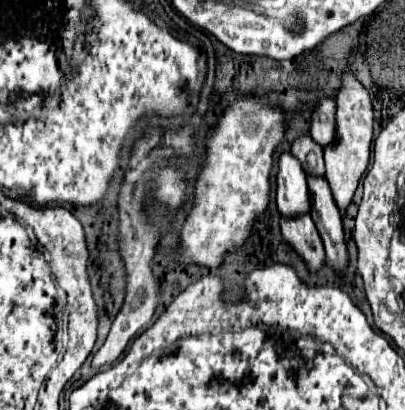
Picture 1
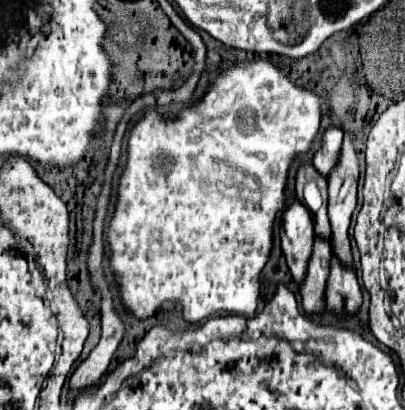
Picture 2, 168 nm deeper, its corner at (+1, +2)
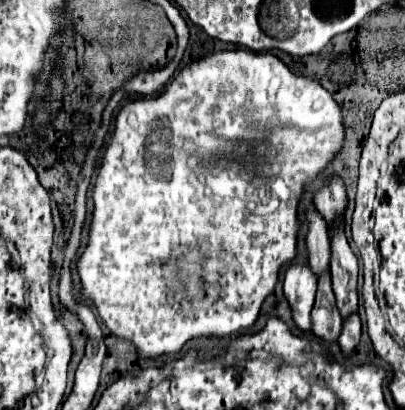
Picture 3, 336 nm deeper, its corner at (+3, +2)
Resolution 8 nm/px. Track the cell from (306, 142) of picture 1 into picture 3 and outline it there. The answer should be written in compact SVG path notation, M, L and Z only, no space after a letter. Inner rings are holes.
M315 208L307 210L309 220L309 234L307 234L307 248L309 248L309 264L313 274L317 278L323 276L323 272L329 272L329 260L331 260L331 240L327 238L327 228L323 218Z

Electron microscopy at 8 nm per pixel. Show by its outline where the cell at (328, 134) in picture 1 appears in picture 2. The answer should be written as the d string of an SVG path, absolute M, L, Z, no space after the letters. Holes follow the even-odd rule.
M329 126L323 134L323 140L319 142L319 148L313 154L313 166L327 176L329 170L337 164L337 156L339 156L339 148L341 148L341 140L343 140L343 130L339 126Z

